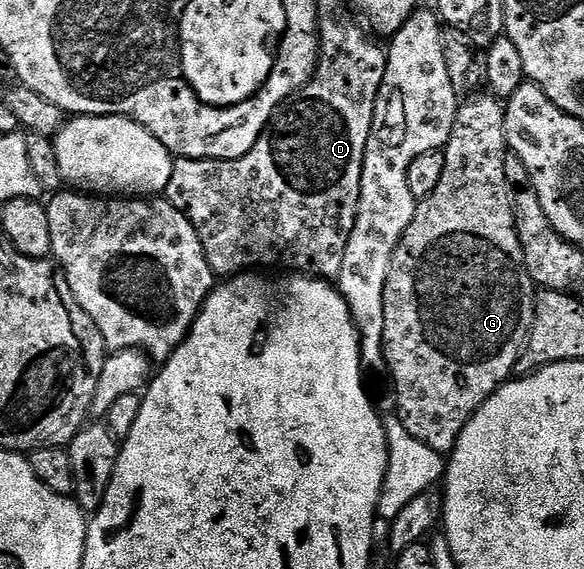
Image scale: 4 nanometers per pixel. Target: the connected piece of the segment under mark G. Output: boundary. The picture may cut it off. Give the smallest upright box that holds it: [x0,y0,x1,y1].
[383,95,535,455]

